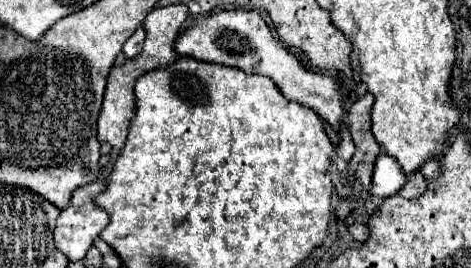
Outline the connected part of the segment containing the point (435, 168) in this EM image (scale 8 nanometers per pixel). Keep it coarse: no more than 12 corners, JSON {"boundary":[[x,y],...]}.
{"boundary":[[439,159],[427,161],[421,167],[421,173],[427,179],[435,179],[441,175]]}

